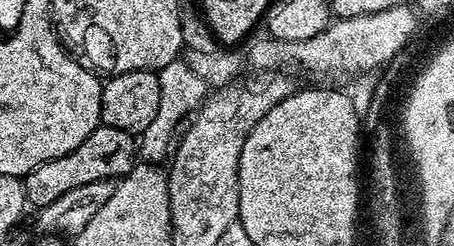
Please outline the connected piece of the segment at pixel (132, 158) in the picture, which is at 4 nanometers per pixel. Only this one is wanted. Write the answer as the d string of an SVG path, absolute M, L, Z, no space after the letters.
M97 126L74 152L66 152L66 156L58 156L54 160L46 160L46 164L38 164L30 173L24 175L24 200L29 207L39 208L46 204L54 204L58 196L71 192L74 188L82 188L86 184L94 184L98 180L119 180L129 174L138 161L137 139L133 135L122 132L122 128Z

